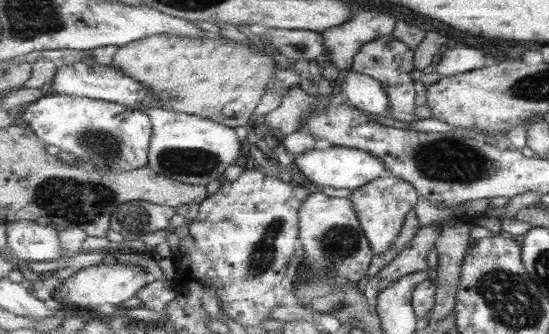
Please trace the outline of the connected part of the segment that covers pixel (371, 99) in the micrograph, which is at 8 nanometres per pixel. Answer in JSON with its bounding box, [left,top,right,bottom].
[339,68,392,116]

